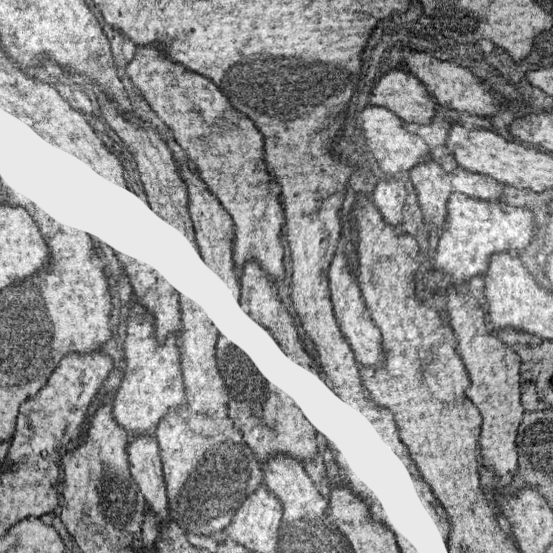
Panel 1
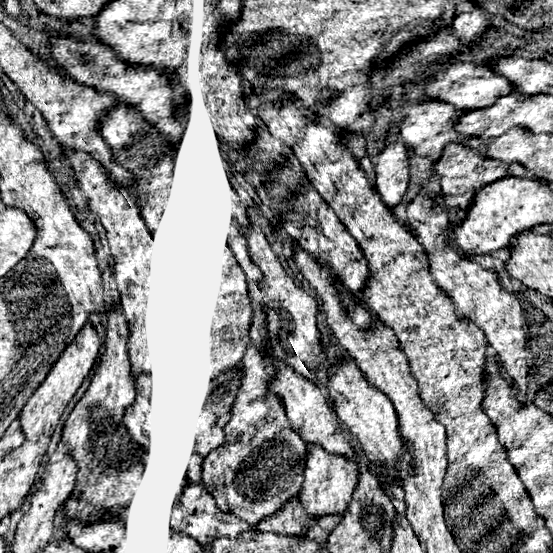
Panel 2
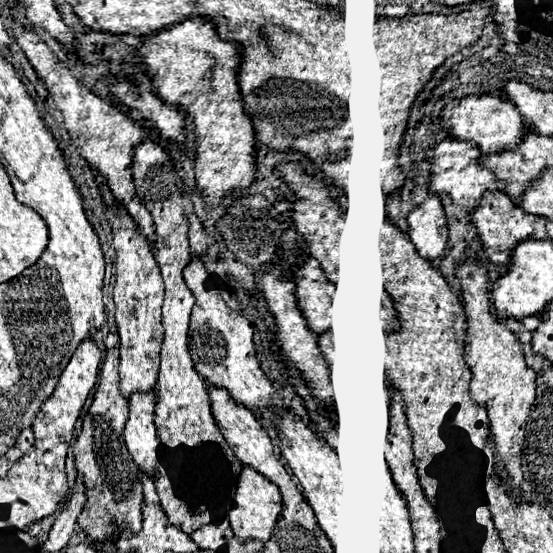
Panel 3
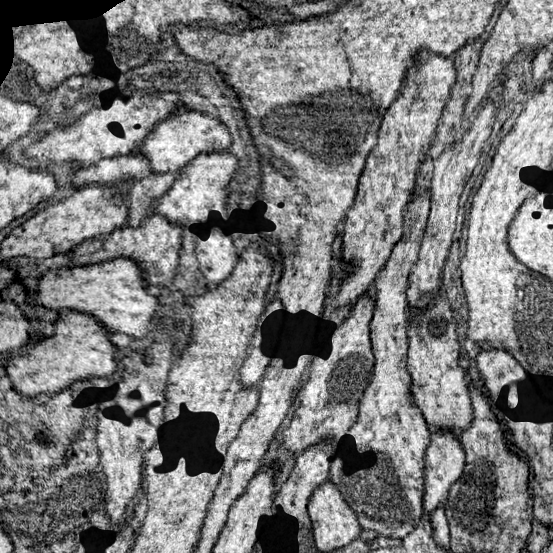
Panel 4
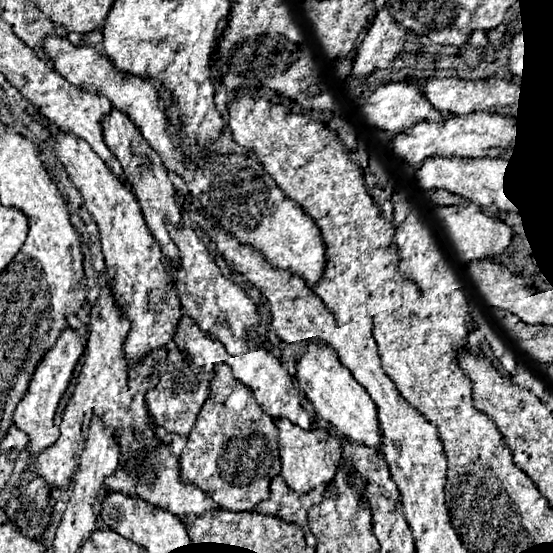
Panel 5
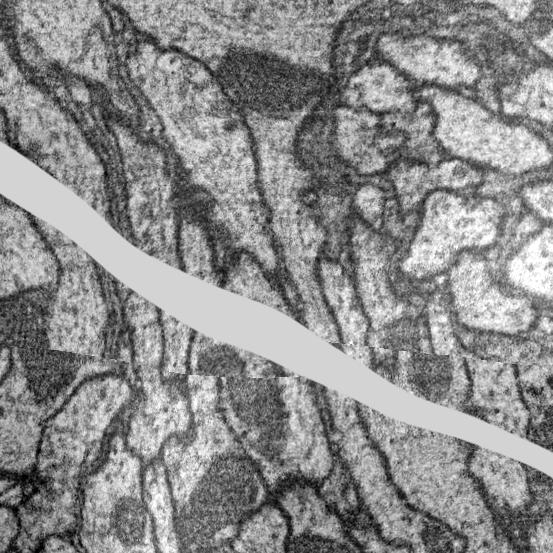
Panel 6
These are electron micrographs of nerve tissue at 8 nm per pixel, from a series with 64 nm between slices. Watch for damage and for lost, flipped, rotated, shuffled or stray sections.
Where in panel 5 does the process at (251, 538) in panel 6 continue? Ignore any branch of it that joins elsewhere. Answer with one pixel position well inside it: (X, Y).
(310, 458)

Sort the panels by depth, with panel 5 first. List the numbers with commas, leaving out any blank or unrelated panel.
5, 2, 3, 4, 1, 6

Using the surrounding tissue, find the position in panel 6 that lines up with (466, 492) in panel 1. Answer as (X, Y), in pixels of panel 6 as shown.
(472, 510)

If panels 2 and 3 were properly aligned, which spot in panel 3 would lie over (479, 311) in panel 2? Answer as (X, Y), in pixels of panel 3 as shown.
(493, 376)

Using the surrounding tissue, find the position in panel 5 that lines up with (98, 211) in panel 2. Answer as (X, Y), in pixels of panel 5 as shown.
(96, 205)

